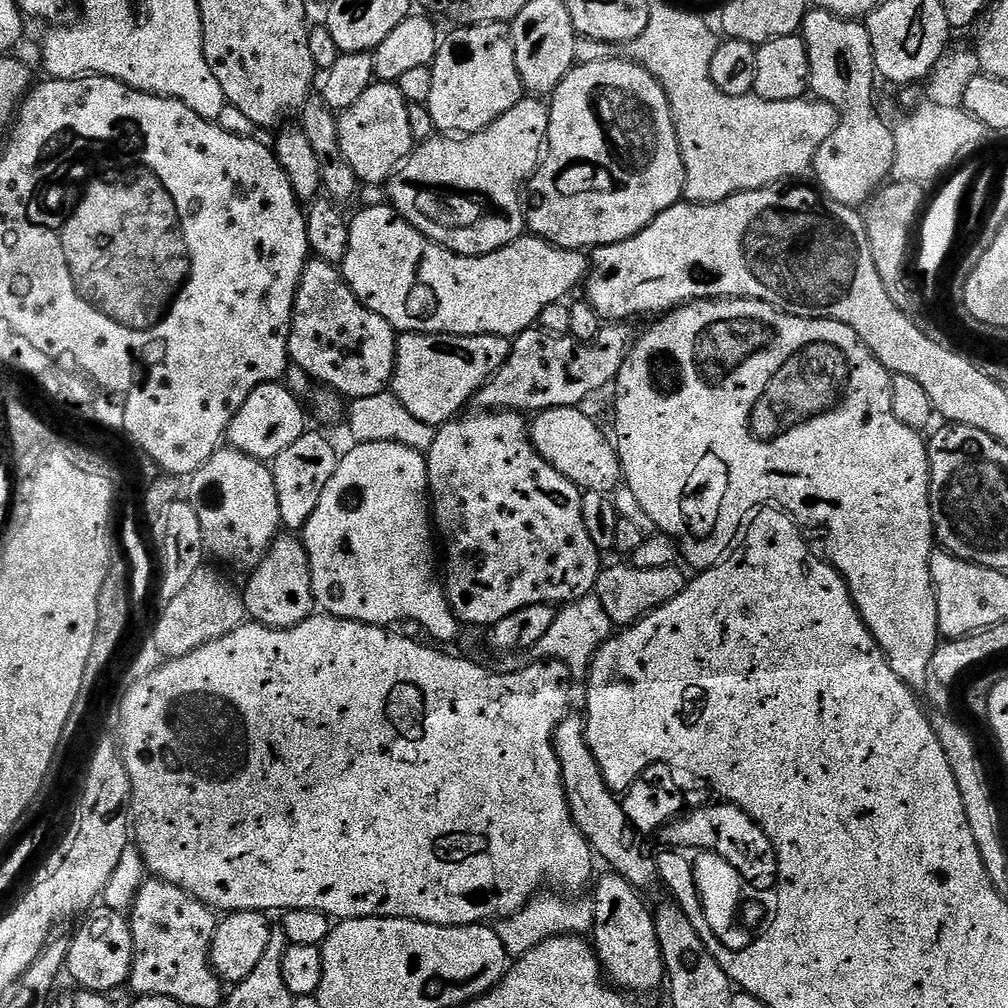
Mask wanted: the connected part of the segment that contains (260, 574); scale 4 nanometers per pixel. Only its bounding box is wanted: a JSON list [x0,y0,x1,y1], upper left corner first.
[243,534,314,628]

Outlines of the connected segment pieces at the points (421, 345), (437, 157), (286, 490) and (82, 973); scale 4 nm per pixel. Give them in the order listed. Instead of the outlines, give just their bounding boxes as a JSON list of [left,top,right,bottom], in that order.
[[390,332,509,426],[386,96,550,254],[270,431,338,530],[66,910,132,994]]

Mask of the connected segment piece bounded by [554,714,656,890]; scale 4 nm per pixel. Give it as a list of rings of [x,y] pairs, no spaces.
[[[575,714],[565,716],[564,721],[556,725],[554,743],[562,766],[568,804],[572,807],[573,821],[587,837],[595,855],[612,863],[609,864],[611,871],[626,878],[638,890],[644,890],[656,876],[656,864],[650,857],[644,856],[644,848],[640,845],[641,837],[636,828],[629,823],[624,805],[618,799],[617,793],[608,787],[606,778],[588,745],[585,727],[585,717]]]

